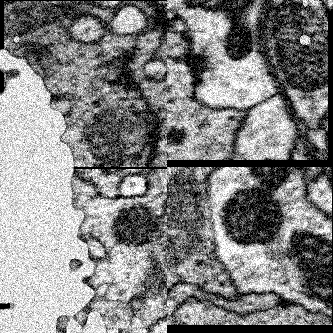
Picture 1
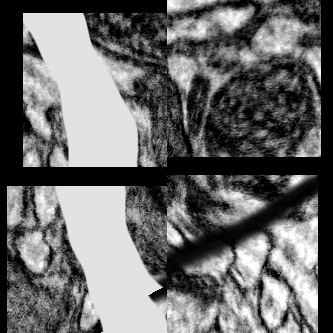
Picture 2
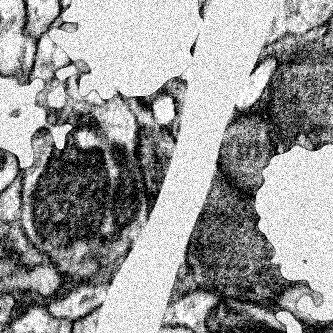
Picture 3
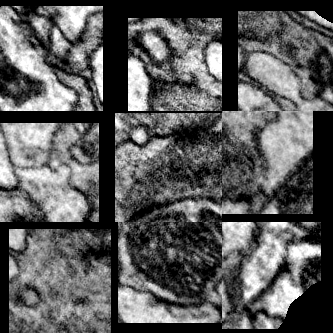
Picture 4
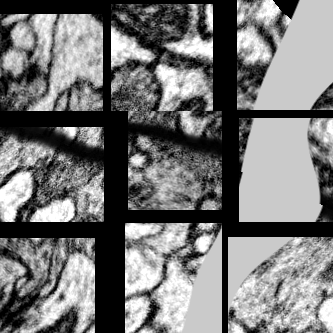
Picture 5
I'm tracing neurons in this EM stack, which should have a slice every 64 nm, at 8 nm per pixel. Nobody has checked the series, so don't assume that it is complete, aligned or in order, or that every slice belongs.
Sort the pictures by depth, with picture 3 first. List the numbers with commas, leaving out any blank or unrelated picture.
3, 2, 4, 5, 1

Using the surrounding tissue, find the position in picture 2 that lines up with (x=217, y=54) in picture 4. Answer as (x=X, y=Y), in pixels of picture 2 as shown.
(x=32, y=265)

